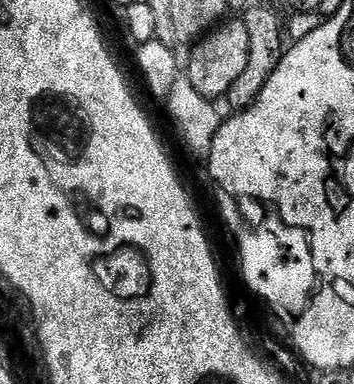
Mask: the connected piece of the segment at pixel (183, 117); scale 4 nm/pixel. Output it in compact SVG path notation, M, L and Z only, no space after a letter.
M161 40L151 42L141 42L135 47L136 62L140 65L140 74L144 77L144 82L148 85L148 90L156 98L164 98L168 93L168 114L172 117L172 122L176 125L176 130L180 133L180 138L192 149L192 154L200 160L207 159L210 148L214 144L214 136L218 132L223 119L231 118L237 113L234 104L230 104L228 97L210 99L202 96L198 88L187 80L176 82L176 77L181 77L182 66L176 63L176 54Z

